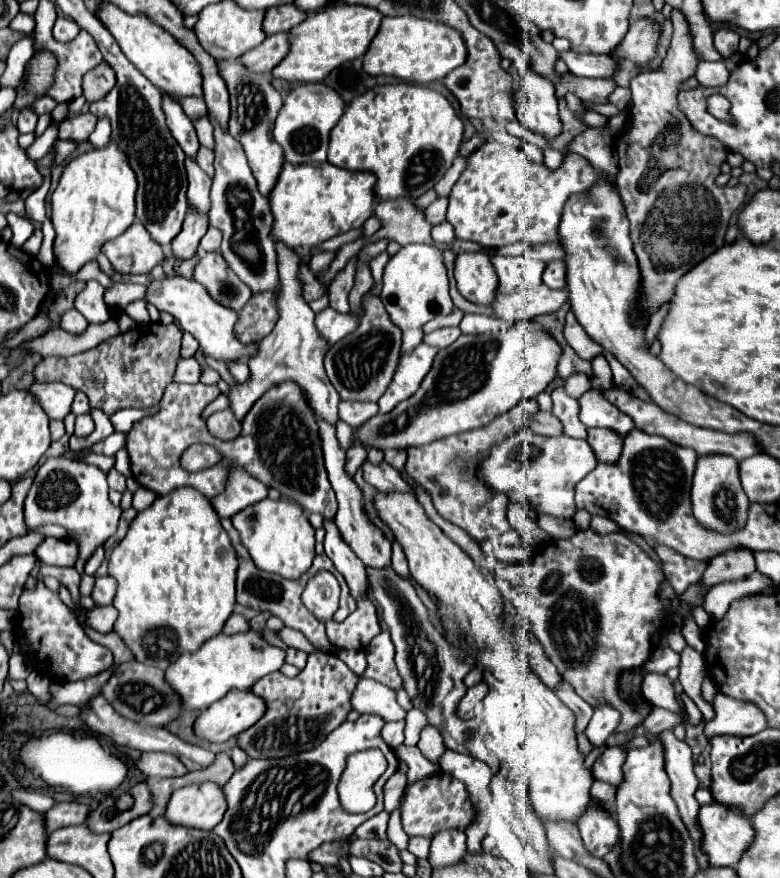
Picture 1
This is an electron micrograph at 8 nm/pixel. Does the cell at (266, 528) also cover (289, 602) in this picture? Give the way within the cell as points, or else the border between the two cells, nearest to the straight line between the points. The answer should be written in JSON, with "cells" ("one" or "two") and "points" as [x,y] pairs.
{"cells":"two","points":[[258,567],[261,571],[273,572],[275,573],[275,575],[280,575],[285,579],[296,579],[302,576]]}

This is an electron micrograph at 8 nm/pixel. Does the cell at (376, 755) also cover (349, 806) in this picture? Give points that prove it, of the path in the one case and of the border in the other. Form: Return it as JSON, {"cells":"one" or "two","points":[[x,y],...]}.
{"cells":"one","points":[[362,782]]}

